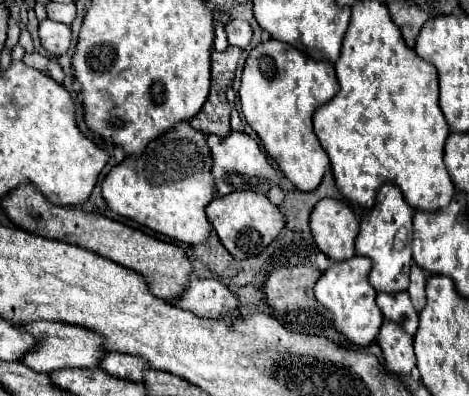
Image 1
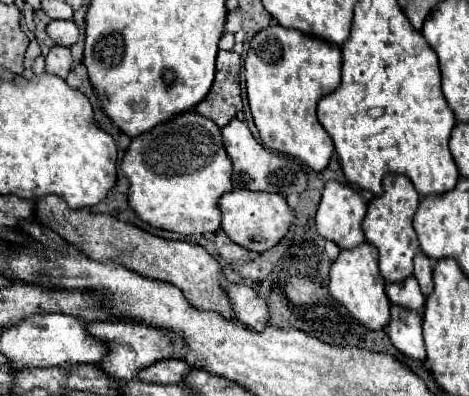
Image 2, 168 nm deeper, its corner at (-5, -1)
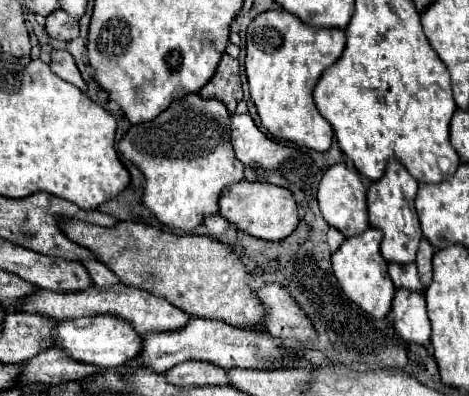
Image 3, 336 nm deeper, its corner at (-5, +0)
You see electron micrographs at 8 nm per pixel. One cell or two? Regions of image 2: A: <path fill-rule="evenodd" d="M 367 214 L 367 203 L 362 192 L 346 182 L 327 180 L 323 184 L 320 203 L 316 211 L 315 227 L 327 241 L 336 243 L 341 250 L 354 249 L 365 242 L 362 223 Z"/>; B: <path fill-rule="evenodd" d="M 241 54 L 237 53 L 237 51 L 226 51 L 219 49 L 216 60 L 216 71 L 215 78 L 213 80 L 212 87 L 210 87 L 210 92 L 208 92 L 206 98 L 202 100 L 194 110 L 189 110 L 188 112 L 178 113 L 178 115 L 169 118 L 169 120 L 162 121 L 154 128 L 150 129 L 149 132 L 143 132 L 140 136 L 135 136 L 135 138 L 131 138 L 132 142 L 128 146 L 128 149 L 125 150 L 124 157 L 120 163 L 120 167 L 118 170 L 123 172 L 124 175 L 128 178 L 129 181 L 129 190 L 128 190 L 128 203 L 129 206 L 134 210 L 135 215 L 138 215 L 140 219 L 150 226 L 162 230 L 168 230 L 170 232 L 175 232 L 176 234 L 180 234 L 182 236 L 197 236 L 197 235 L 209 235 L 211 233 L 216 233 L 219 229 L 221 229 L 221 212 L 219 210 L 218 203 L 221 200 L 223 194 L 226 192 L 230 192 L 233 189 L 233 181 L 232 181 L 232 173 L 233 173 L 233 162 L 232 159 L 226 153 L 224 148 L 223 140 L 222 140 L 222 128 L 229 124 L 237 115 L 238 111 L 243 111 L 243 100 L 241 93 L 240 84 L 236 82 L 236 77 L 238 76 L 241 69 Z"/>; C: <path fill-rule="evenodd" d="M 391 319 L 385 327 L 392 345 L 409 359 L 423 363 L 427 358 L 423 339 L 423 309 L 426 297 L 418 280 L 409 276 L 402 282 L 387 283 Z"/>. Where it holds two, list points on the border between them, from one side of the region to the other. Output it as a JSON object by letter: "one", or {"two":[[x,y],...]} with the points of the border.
{"A":"one","B":{"two":[[193,110],[208,116],[220,129]]},"C":{"two":[[391,305],[401,305],[422,313]]}}

